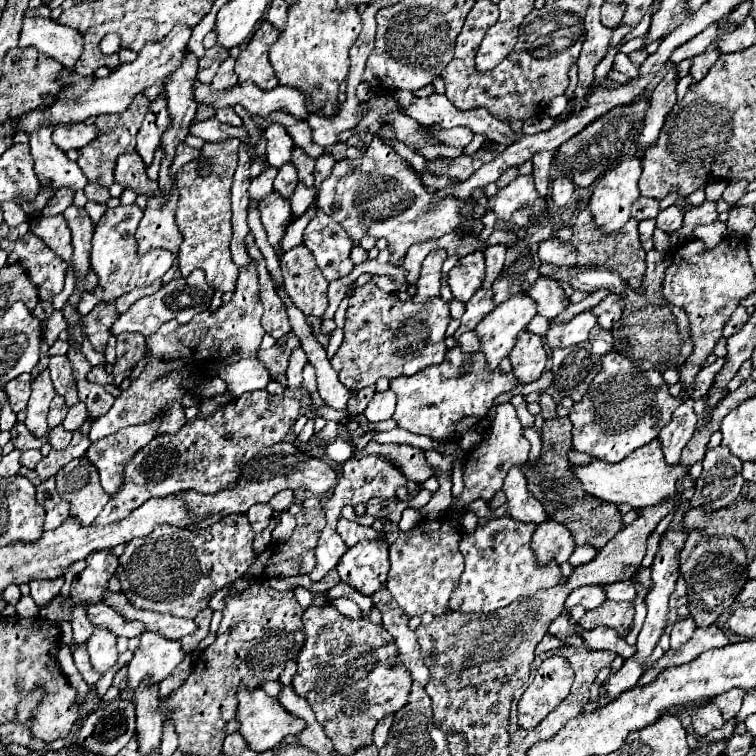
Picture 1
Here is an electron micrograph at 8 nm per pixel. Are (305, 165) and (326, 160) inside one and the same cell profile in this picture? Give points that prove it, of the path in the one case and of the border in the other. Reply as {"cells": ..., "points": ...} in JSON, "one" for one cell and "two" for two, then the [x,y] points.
{"cells":"two","points":[[315,160],[314,175],[316,187]]}

